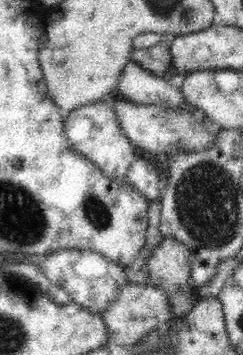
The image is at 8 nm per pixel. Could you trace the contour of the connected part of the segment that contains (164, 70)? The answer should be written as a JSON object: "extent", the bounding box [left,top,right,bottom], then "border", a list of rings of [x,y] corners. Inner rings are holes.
{"extent":[131,33,180,82],"border":[[[168,33],[160,44],[145,49],[131,49],[131,60],[138,63],[144,70],[151,71],[159,77],[166,77],[168,80],[179,82],[180,77],[175,77],[171,68],[172,57],[170,47],[176,38],[174,33]]]}

